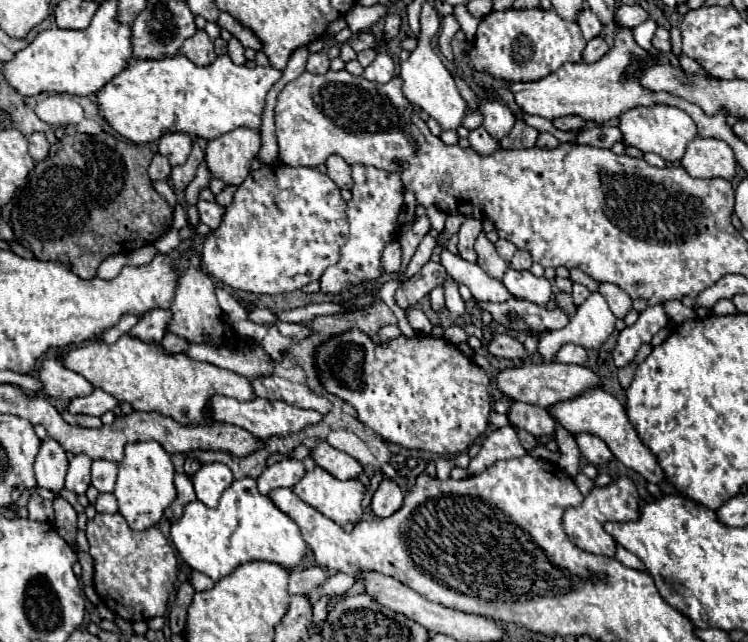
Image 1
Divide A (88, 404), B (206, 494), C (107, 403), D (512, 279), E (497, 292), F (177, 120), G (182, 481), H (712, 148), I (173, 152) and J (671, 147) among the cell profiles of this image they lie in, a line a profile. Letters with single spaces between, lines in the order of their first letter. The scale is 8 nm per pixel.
A C
B
D
E
F
G
H
I
J

